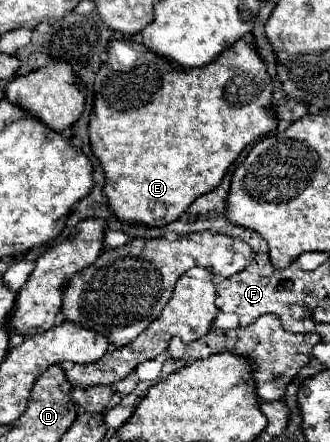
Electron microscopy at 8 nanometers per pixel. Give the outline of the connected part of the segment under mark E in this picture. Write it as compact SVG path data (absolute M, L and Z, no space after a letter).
M126 39L124 43L128 43L128 47L134 53L134 63L132 65L124 65L116 55L112 55L112 59L108 59L100 71L96 73L94 79L94 111L90 115L90 125L88 125L88 135L90 135L90 147L92 153L96 155L96 159L100 161L100 167L104 169L106 175L106 183L104 183L104 197L108 199L108 209L124 223L140 223L146 227L162 227L168 225L172 221L176 221L194 199L198 199L200 195L212 191L218 187L218 183L222 181L226 169L234 163L234 159L242 153L242 149L250 143L254 143L258 137L274 131L274 113L272 113L272 79L266 73L266 67L262 63L262 59L258 57L256 49L246 43L246 41L236 41L232 45L232 49L226 49L218 59L214 59L212 63L204 65L204 67L196 67L196 69L182 69L176 63L148 51L142 43L136 43L132 39Z

